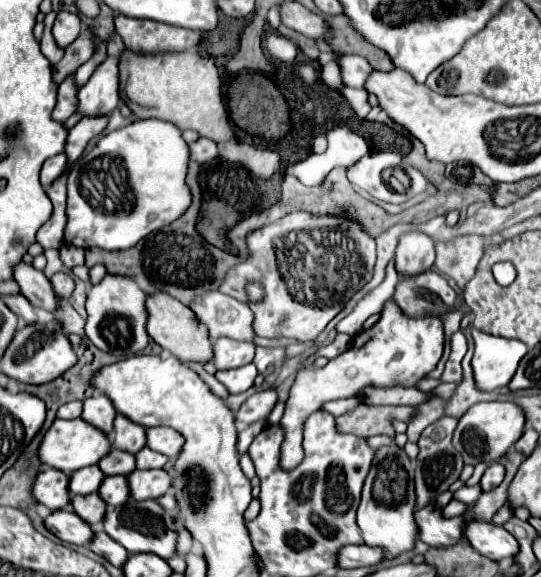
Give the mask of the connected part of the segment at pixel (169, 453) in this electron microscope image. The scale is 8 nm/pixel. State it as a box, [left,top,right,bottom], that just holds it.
[146,427,184,457]

